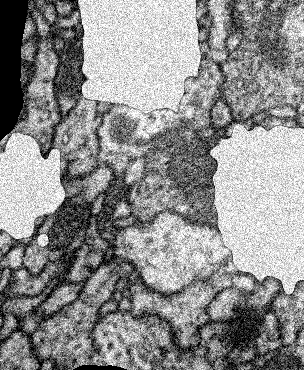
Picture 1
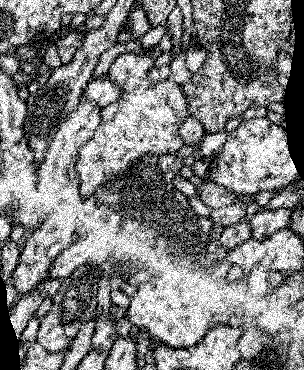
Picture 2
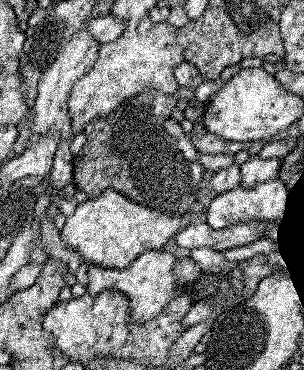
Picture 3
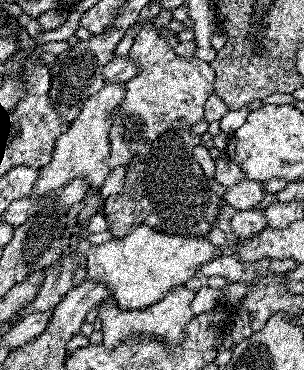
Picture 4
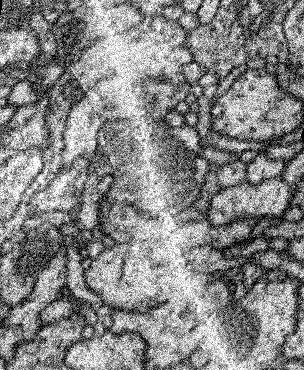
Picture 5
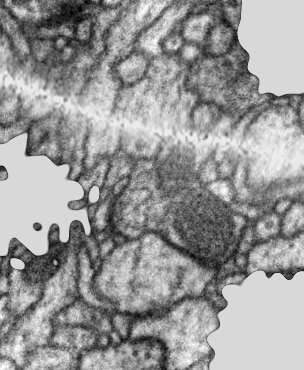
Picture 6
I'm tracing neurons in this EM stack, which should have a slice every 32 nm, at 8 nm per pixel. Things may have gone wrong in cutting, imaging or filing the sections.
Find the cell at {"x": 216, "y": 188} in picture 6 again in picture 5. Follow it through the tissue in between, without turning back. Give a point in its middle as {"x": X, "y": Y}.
{"x": 187, "y": 135}

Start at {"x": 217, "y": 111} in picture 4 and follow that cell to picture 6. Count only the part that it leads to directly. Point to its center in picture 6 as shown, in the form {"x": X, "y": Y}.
{"x": 202, "y": 116}

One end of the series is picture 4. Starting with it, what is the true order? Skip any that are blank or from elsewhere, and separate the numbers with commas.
4, 1, 2, 3, 5, 6

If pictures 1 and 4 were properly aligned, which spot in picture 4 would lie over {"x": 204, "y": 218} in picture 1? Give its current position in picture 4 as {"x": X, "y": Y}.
{"x": 170, "y": 229}

